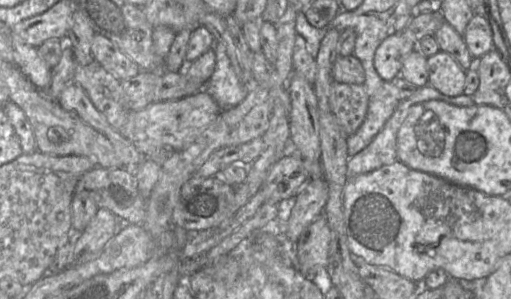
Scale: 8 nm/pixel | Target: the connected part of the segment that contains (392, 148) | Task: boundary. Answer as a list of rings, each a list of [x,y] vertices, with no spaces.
[[[430,85],[418,87],[412,97],[399,102],[392,116],[373,140],[363,150],[348,159],[347,175],[349,179],[395,163],[397,161],[397,133],[400,126],[413,105],[429,100],[444,101],[463,107],[476,105],[472,96],[462,94],[450,97],[442,94]]]

